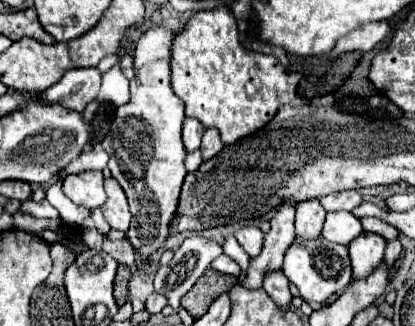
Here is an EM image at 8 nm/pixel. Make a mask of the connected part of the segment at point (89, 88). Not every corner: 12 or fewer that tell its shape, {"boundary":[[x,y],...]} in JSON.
{"boundary":[[97,67],[71,69],[39,97],[83,111],[101,87]]}

